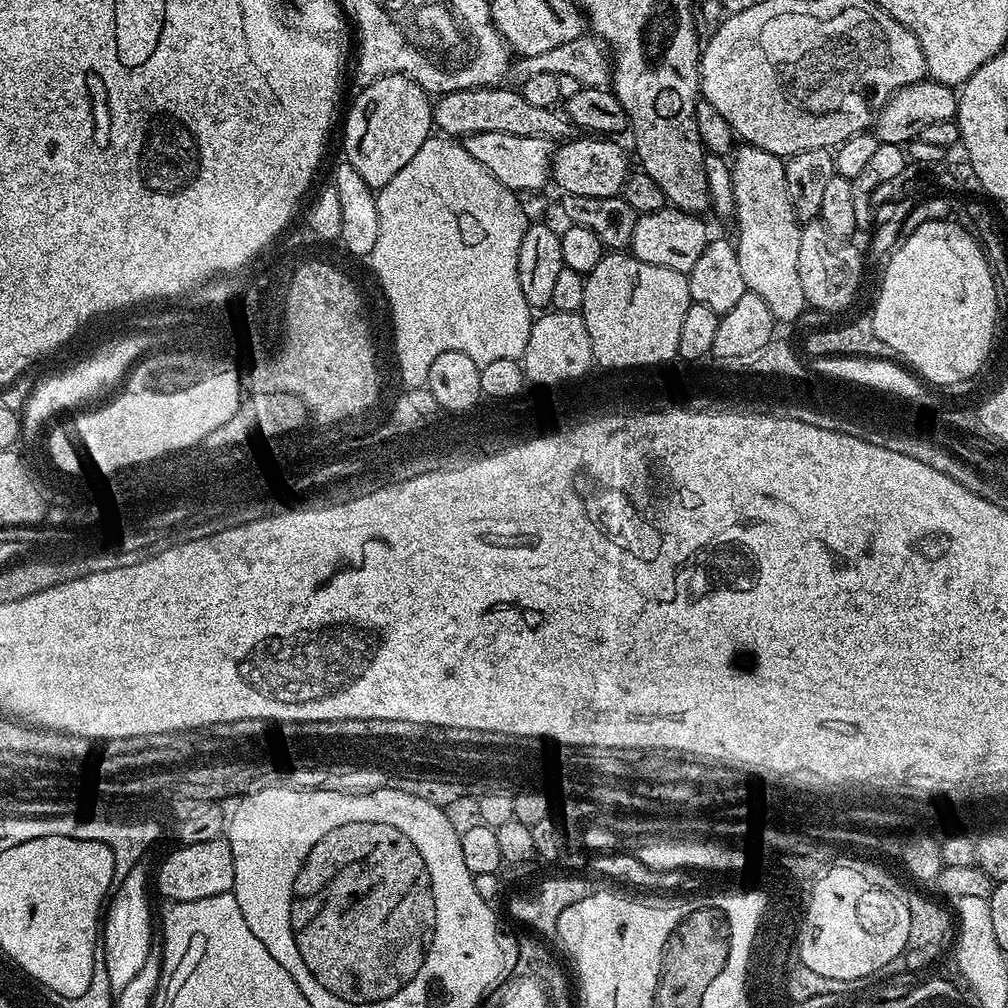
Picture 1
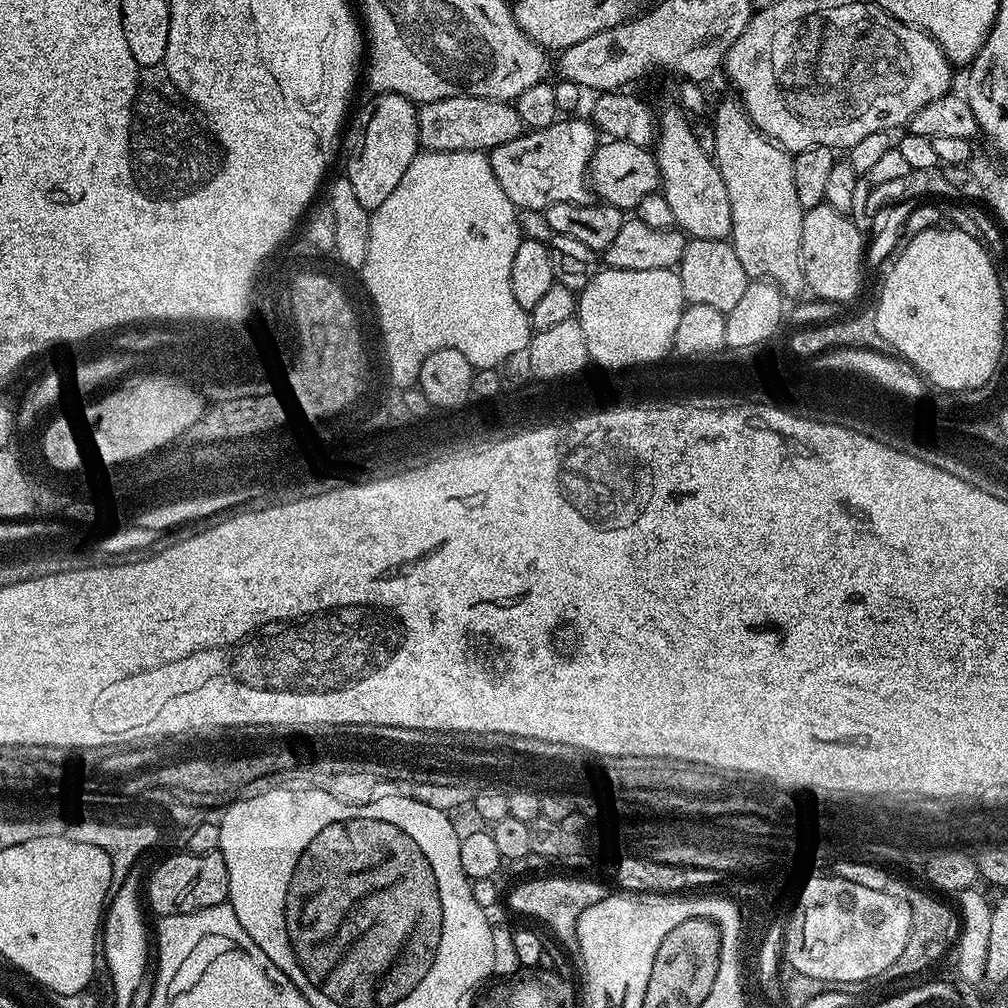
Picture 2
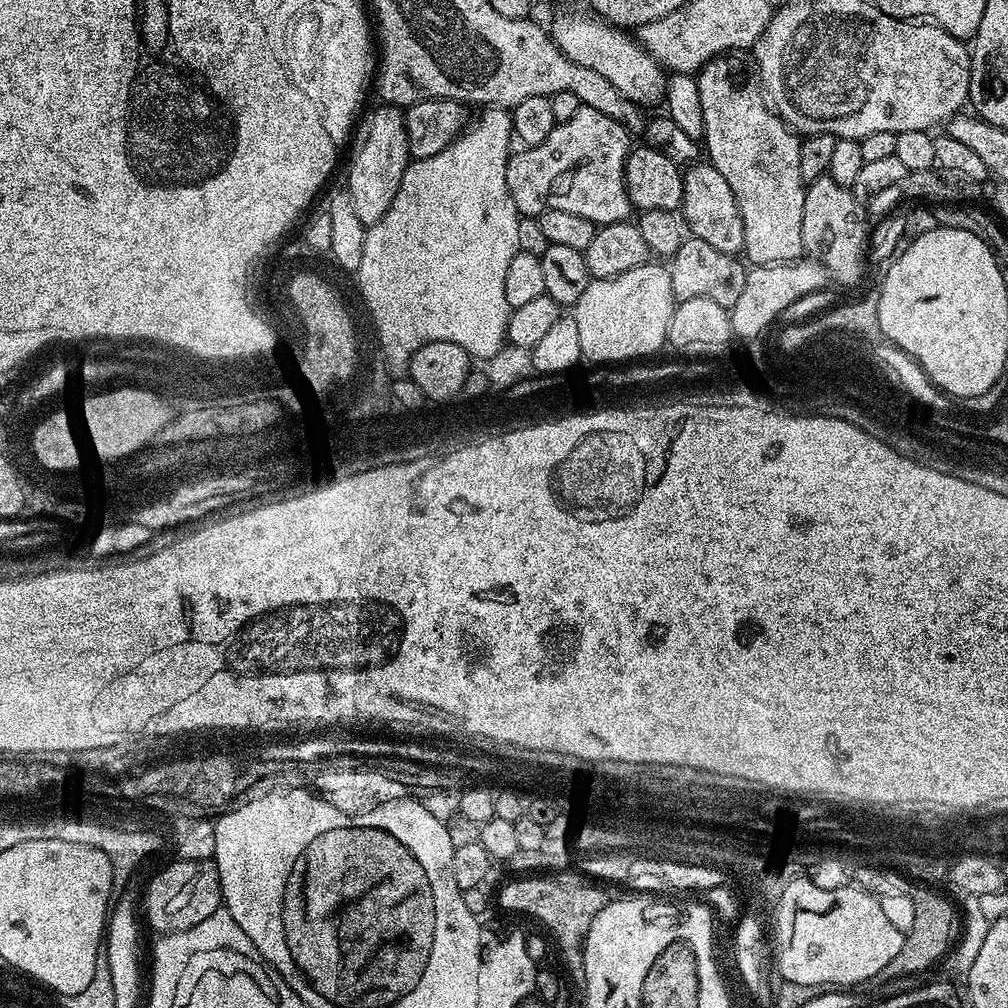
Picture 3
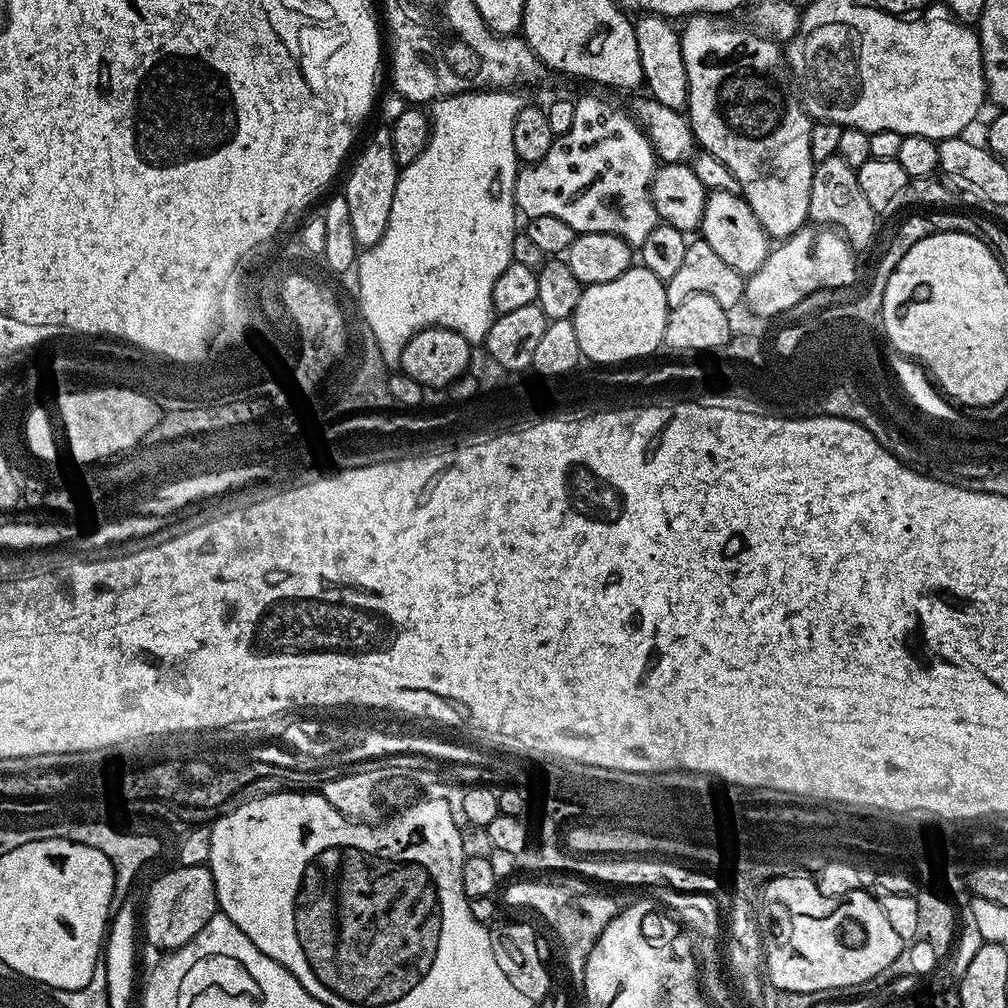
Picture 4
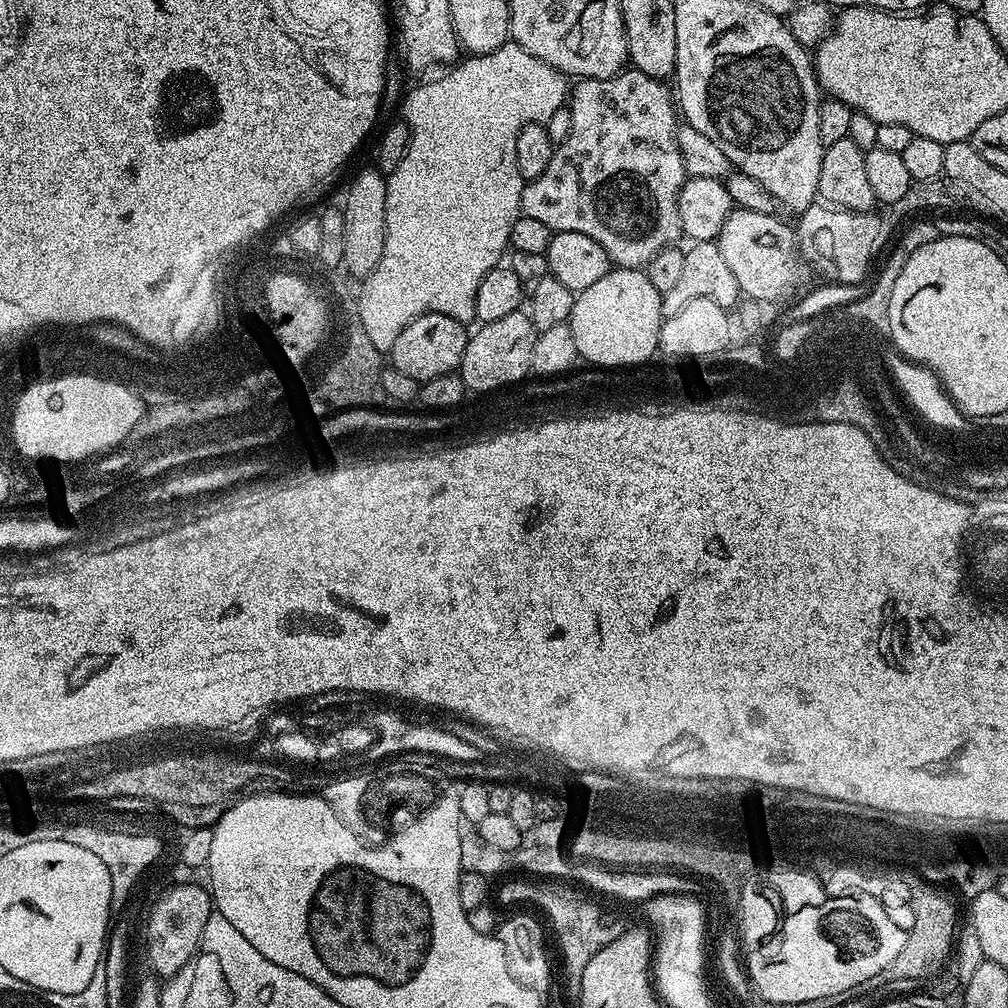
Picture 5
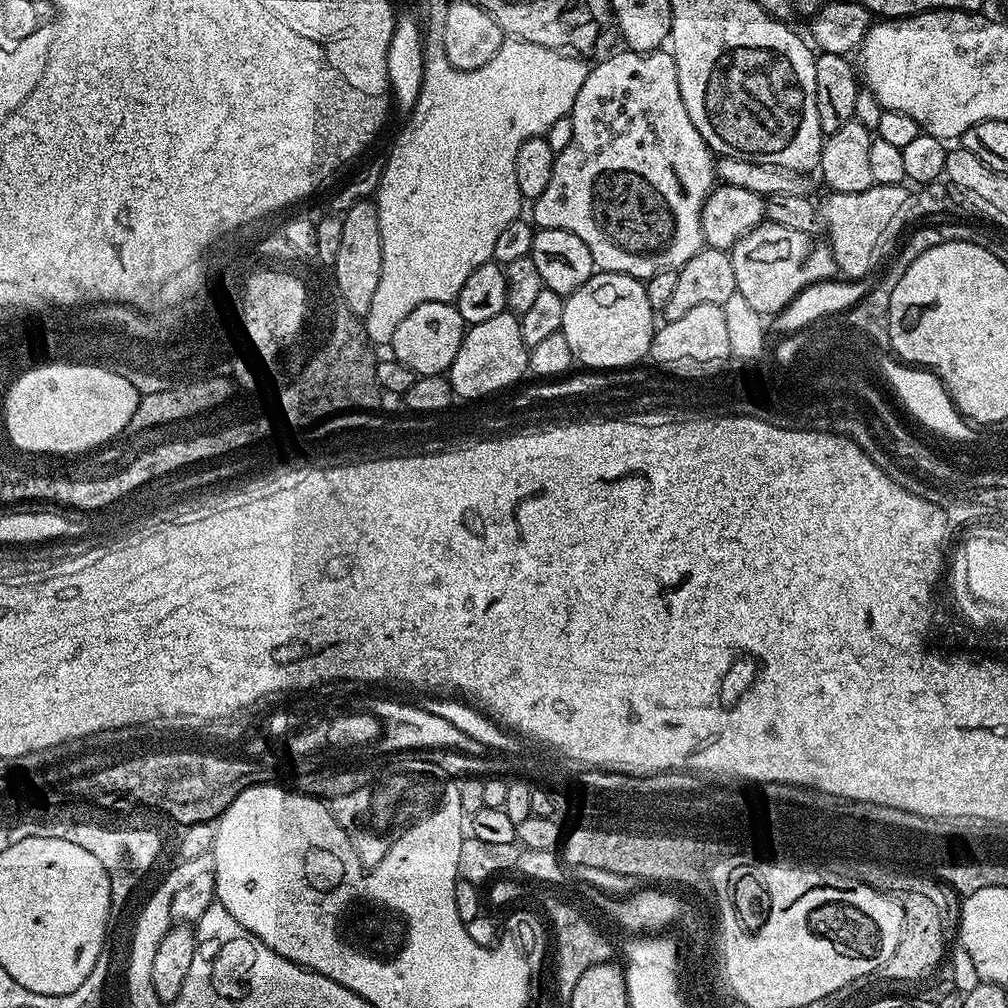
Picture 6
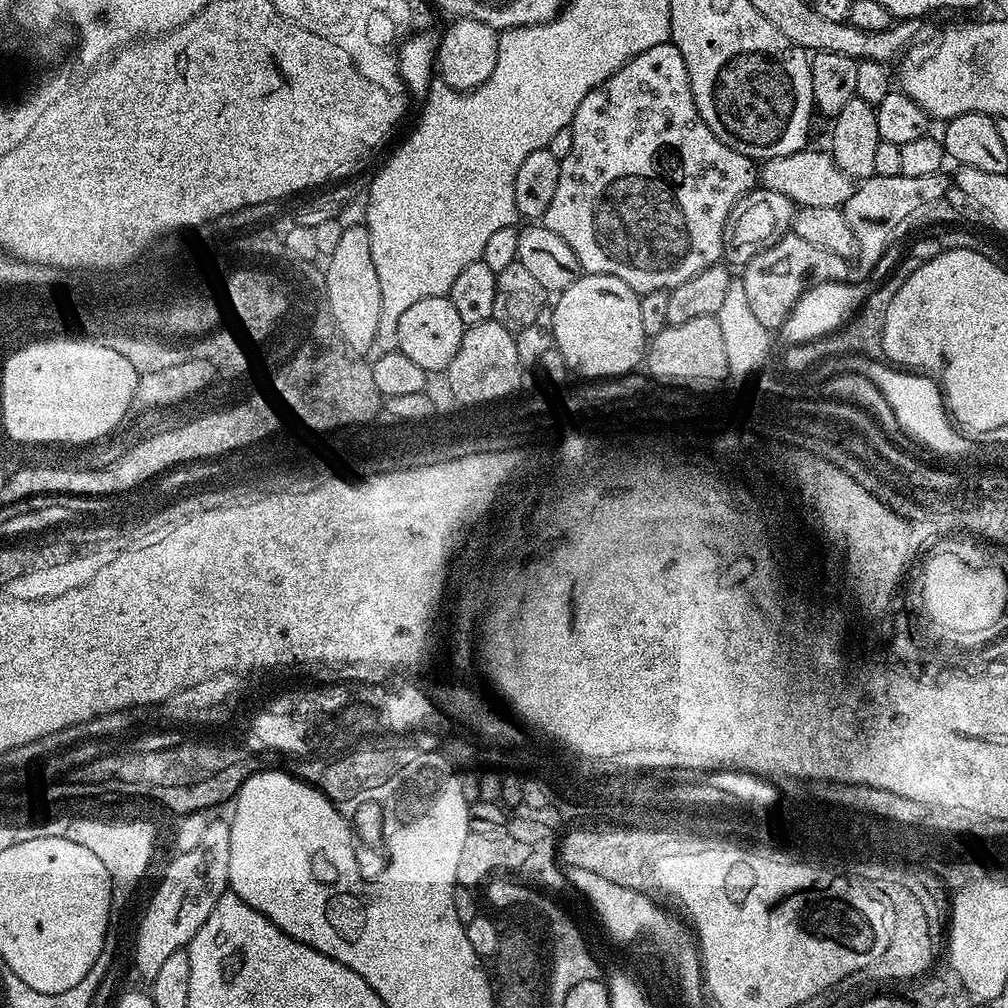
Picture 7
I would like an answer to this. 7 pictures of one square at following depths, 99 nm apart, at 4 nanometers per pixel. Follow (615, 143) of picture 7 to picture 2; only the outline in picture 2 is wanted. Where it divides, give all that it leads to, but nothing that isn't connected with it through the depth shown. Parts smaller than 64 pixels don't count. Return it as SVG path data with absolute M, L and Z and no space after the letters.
M560 118L545 128L525 131L487 153L498 186L506 190L506 198L516 209L543 212L554 202L589 203L588 166L596 152L598 133L591 119L572 119L576 118Z

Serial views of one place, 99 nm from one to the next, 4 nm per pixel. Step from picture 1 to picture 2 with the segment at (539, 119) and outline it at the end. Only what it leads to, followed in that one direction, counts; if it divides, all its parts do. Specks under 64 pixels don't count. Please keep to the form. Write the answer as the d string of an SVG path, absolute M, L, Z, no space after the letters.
M456 95L419 105L417 118L421 147L431 152L486 152L513 141L524 132L515 105L470 95Z

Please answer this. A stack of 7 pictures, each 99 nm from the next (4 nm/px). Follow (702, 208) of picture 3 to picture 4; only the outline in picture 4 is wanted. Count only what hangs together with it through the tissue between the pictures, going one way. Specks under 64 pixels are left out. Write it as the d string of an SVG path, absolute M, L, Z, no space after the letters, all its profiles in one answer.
M708 192L705 212L698 227L699 235L717 252L725 262L734 266L745 278L751 276L762 262L766 262L770 251L768 232L758 222L754 210L735 192Z

